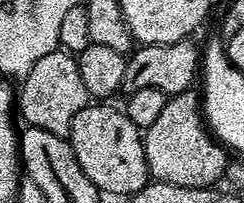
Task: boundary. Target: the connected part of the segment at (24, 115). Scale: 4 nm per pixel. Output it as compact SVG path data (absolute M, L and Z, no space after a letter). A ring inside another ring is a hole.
M64 50L44 53L28 73L21 76L22 88L16 91L16 111L26 127L48 129L48 133L69 136L72 120L76 113L91 102L88 89L84 89L84 81L80 78L77 58Z

